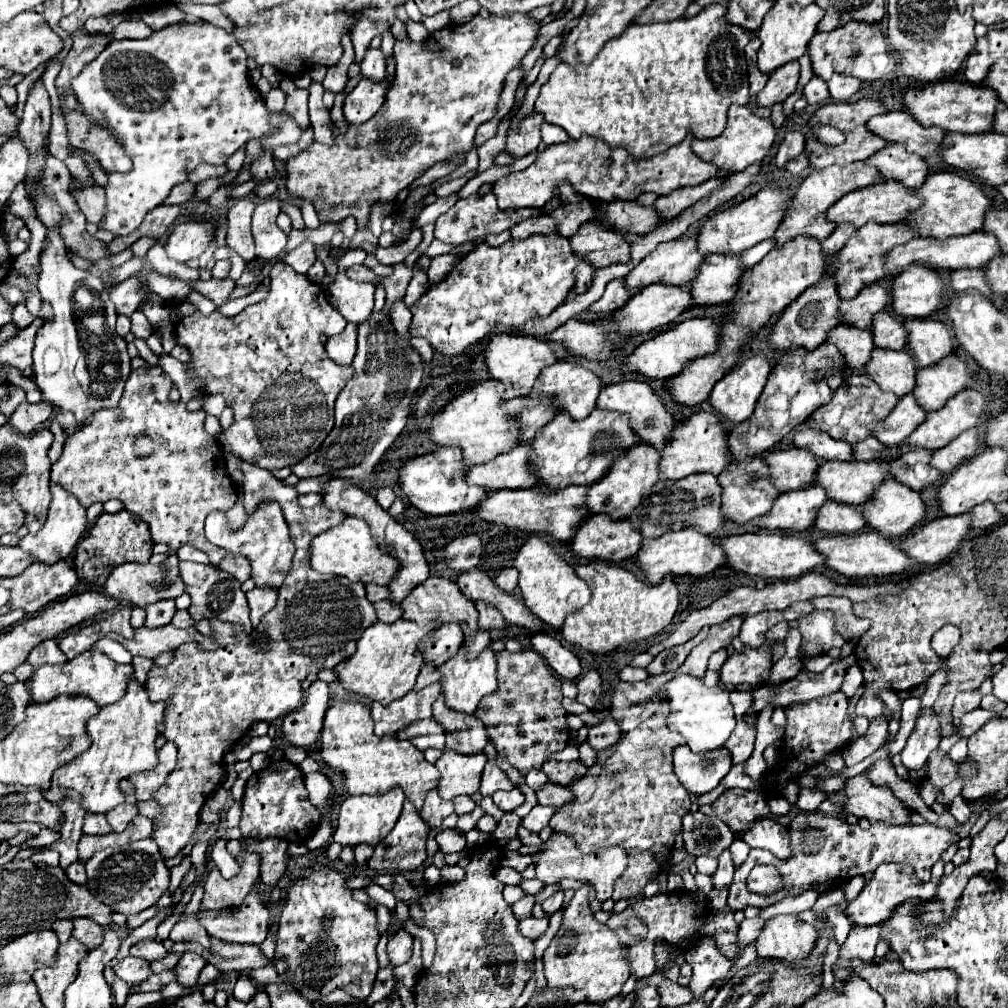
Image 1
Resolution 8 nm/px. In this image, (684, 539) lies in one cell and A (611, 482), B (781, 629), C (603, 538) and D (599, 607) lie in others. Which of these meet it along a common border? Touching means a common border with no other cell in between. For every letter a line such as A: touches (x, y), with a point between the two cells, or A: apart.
A: apart
B: apart
C: touches (639, 546)
D: touches (653, 584)

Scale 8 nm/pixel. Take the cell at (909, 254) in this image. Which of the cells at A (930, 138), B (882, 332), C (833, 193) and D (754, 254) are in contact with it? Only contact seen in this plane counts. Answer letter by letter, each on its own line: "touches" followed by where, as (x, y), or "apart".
A: apart
B: apart
C: apart
D: apart

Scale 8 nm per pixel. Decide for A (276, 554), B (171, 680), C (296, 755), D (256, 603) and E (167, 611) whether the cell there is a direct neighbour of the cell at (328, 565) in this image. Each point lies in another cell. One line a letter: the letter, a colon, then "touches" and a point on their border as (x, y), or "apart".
A: apart
B: touches (309, 551)
C: apart
D: apart
E: apart

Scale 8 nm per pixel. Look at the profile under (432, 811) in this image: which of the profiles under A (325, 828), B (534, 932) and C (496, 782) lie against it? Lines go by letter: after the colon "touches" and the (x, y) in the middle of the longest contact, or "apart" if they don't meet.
A: apart
B: apart
C: apart

